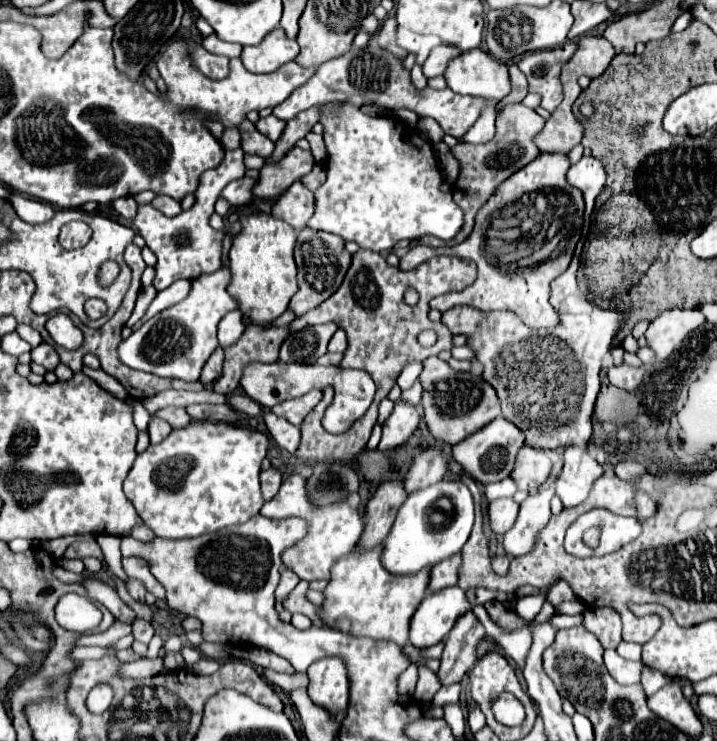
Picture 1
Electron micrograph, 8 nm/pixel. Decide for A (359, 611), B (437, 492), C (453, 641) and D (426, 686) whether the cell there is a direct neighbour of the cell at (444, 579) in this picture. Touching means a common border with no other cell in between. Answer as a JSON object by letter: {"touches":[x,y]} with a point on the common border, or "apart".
{"A":{"touches":[429,578]},"B":{"touches":[446,558]},"C":"apart","D":"apart"}

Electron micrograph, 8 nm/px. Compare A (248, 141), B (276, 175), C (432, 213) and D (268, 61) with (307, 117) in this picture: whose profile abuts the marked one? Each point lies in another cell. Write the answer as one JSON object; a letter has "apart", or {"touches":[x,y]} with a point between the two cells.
{"A":{"touches":[272,152]},"B":{"touches":[282,154]},"C":{"touches":[320,112]},"D":"apart"}

